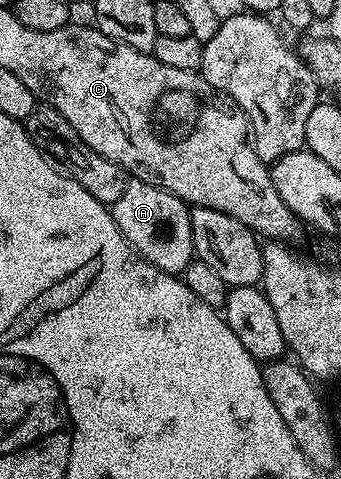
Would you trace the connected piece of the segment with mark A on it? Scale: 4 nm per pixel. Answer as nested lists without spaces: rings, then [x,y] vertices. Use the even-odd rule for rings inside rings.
[[[132,178],[129,179],[126,190],[122,190],[122,198],[111,204],[110,211],[118,230],[128,240],[128,245],[146,262],[158,266],[158,270],[182,274],[186,266],[192,263],[192,213],[189,205],[179,200],[173,192],[145,180]]]

